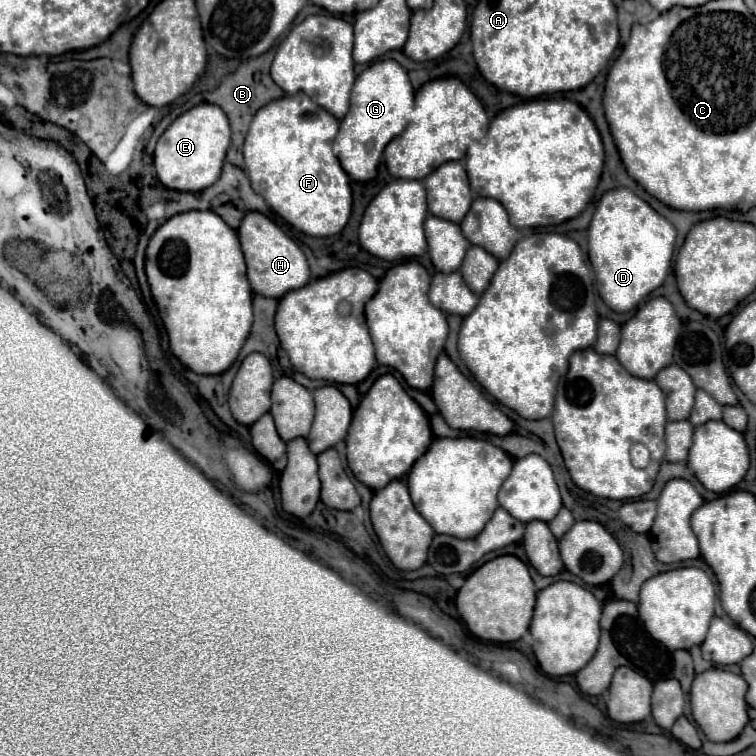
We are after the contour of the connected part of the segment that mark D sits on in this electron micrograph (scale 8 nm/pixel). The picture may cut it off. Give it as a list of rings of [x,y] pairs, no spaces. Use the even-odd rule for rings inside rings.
[[[613,188],[603,194],[587,232],[589,260],[595,270],[597,288],[611,310],[629,312],[637,308],[665,282],[671,268],[677,230],[629,188]]]

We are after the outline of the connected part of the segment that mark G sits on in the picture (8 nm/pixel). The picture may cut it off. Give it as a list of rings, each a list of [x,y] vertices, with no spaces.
[[[377,60],[357,76],[351,92],[351,108],[341,120],[339,134],[333,142],[333,154],[339,158],[343,170],[349,174],[351,180],[375,180],[385,146],[411,124],[413,104],[415,90],[399,62]]]

